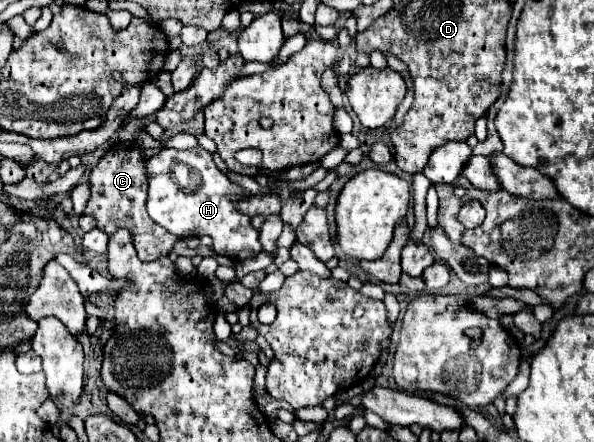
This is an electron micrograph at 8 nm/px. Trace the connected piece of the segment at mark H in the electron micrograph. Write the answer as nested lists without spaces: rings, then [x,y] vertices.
[[[196,146],[190,150],[162,148],[156,156],[146,160],[148,170],[148,214],[150,218],[180,238],[194,238],[208,234],[214,252],[232,260],[254,258],[262,252],[260,230],[250,222],[250,216],[234,210],[234,198],[242,198],[246,188],[232,182],[226,172],[220,172],[212,154]]]

